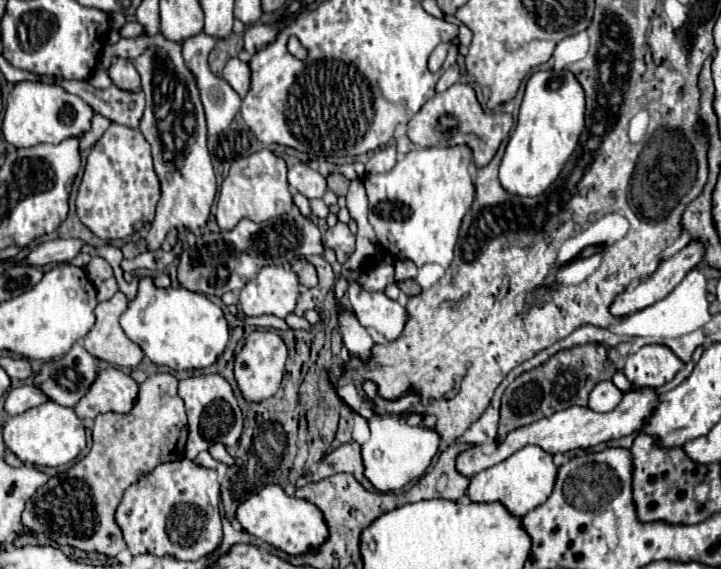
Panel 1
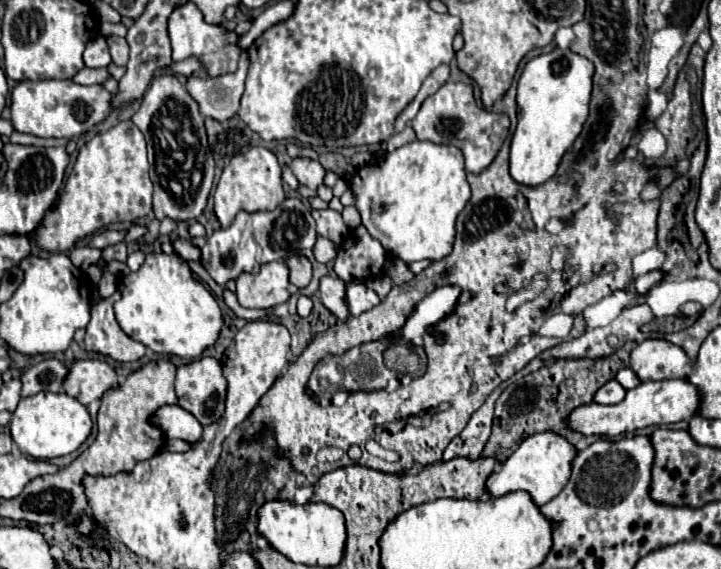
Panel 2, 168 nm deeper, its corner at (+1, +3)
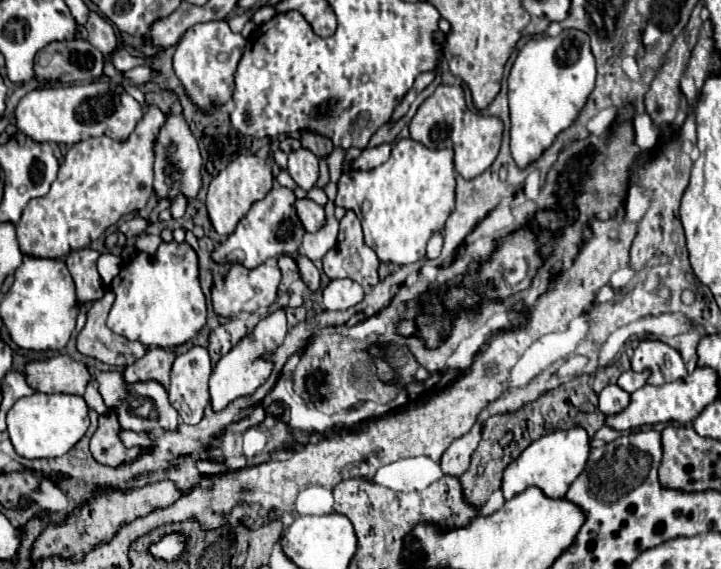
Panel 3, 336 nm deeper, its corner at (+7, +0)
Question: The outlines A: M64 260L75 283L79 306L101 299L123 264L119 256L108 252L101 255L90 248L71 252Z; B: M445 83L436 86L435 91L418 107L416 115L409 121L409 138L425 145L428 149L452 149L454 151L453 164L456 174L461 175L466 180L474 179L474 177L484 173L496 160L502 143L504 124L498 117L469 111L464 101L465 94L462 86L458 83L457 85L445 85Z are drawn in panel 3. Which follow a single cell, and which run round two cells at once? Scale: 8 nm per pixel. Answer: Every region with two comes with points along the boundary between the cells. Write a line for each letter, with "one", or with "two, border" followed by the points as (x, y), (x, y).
A: two, border (101, 255), (97, 259), (96, 267), (99, 277), (107, 286)
B: one

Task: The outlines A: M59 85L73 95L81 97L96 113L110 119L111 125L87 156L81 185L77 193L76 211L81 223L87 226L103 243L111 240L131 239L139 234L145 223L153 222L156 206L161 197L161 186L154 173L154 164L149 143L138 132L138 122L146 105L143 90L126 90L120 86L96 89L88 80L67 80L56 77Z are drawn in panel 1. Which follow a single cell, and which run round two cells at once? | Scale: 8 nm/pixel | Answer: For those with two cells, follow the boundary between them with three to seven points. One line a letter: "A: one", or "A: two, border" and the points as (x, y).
A: two, border (111, 122), (128, 125), (137, 130)

